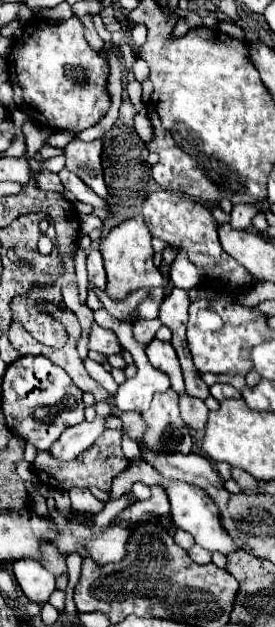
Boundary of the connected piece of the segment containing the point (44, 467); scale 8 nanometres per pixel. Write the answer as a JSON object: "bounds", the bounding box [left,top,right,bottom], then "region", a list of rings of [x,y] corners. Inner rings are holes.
{"bounds":[35,431,129,493],"region":[[[105,431],[87,451],[83,451],[79,459],[73,459],[67,463],[63,463],[61,459],[55,459],[53,455],[49,455],[49,451],[39,451],[35,457],[37,479],[43,485],[51,485],[53,489],[59,489],[59,491],[69,491],[73,487],[83,487],[83,489],[97,487],[103,493],[109,493],[113,477],[119,475],[125,467],[129,467],[129,461],[121,451],[121,431]]]}

